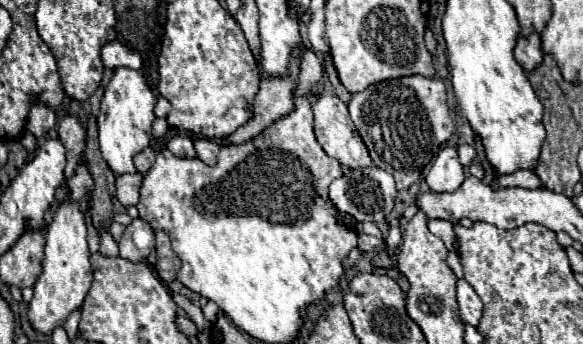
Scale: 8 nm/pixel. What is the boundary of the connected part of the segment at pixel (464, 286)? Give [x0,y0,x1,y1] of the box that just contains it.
[456,279,482,325]

